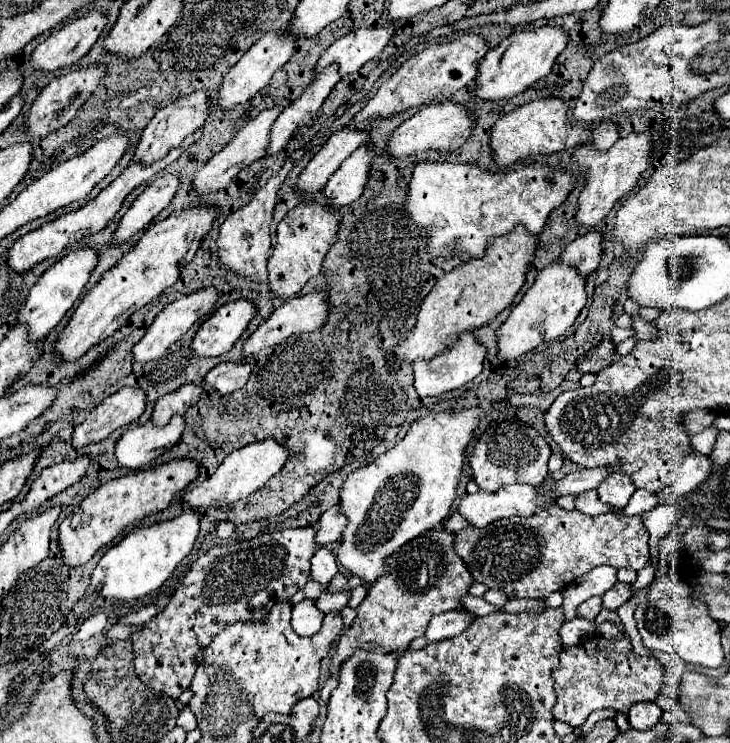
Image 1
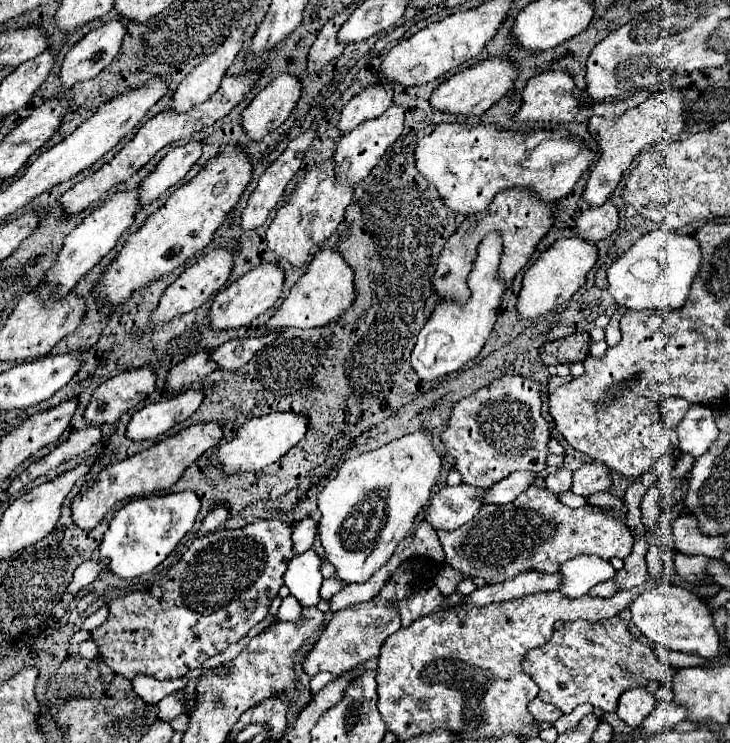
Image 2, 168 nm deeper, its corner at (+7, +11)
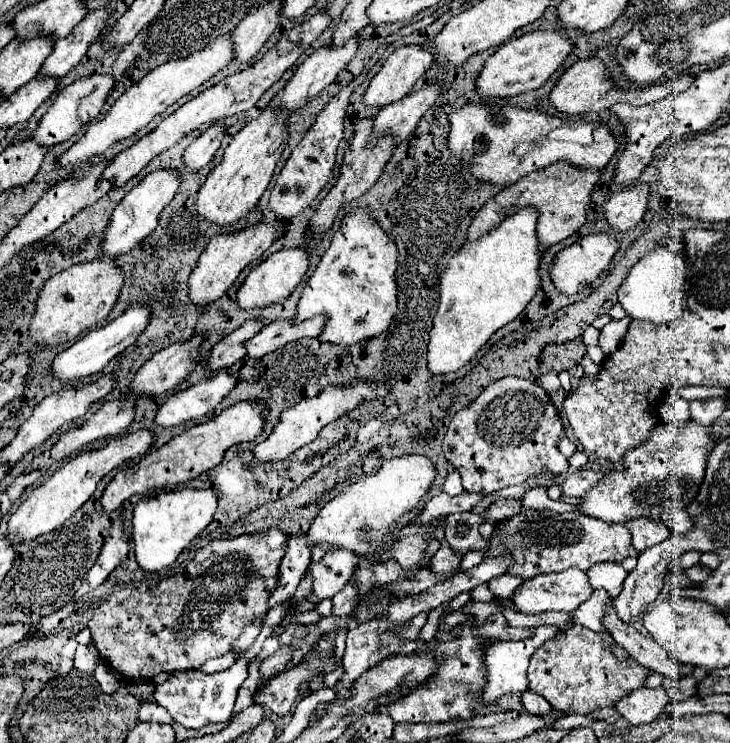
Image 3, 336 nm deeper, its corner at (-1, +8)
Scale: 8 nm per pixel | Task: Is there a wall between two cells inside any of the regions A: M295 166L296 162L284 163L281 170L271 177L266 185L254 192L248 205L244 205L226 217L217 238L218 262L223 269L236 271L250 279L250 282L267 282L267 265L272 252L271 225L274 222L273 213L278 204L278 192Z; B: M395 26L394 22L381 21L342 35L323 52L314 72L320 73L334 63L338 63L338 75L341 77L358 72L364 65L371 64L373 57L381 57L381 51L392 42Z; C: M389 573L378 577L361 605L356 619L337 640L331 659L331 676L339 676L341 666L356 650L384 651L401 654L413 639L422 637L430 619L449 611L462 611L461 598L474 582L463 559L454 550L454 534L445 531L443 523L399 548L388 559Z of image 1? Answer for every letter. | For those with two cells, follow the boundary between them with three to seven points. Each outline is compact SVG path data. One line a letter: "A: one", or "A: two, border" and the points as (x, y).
A: one
B: one
C: one

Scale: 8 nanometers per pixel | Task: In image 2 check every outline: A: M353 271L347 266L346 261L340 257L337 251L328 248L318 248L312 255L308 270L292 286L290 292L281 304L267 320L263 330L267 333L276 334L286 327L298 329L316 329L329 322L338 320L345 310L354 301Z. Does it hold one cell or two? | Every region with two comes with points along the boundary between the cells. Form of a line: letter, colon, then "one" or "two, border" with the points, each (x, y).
A: one

